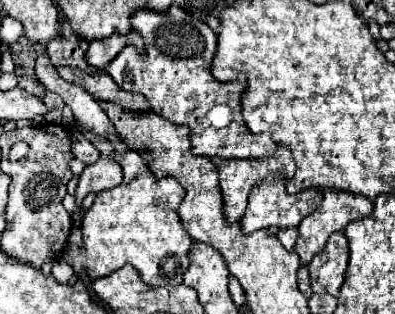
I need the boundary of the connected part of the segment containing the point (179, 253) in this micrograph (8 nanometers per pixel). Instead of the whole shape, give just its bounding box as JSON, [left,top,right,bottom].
[66,150,194,286]

